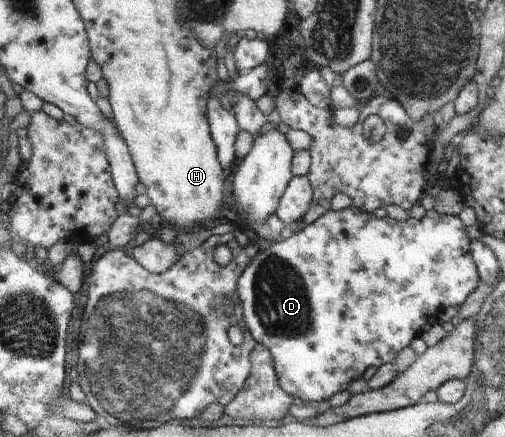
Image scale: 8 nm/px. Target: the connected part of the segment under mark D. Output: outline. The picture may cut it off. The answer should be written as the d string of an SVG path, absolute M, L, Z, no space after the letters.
M354 205L339 211L330 208L312 224L294 229L285 237L266 246L237 280L237 293L249 333L256 342L263 344L270 351L279 385L284 392L293 398L300 398L302 402L320 402L334 396L336 392L346 390L348 382L363 376L366 368L376 366L377 369L386 363L394 363L397 355L411 343L412 338L420 334L416 330L420 330L424 324L432 325L438 322L440 312L448 306L465 304L481 279L481 276L478 276L479 272L476 272L477 266L474 266L472 257L470 238L466 236L466 228L458 215L440 214L431 209L426 211L426 215L421 219L409 217L407 220L399 221L389 216L378 218L373 213L364 212Z

